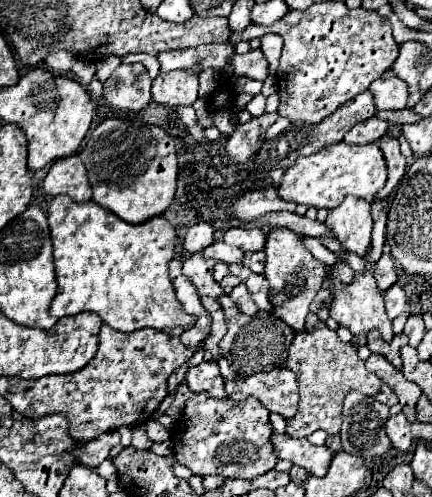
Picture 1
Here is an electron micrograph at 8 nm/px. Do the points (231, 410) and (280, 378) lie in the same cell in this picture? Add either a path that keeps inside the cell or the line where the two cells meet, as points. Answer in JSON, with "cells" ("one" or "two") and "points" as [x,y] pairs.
{"cells":"two","points":[[228,398],[233,399],[233,401],[242,402],[242,400],[249,397],[254,397],[269,409],[270,412]]}

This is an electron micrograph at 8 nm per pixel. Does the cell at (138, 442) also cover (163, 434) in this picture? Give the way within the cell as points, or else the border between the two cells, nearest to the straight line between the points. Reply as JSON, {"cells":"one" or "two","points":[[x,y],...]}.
{"cells":"two","points":[[145,425],[149,439],[151,439],[151,441],[154,442]]}

